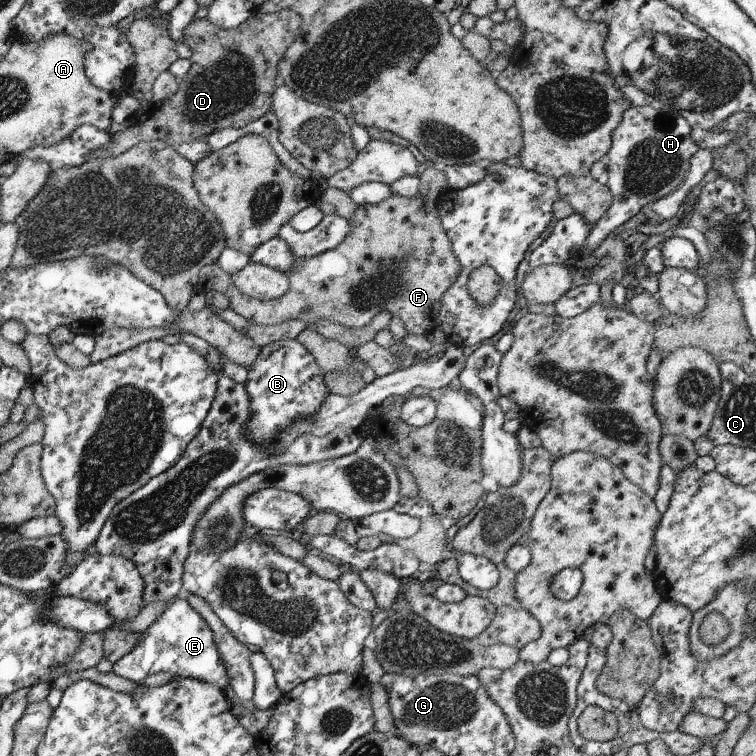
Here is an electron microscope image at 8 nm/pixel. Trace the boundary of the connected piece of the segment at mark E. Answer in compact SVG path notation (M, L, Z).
M178 599L148 630L142 632L138 646L113 664L112 670L122 678L134 684L143 684L152 674L166 672L173 677L190 676L204 680L224 689L230 683L224 660L219 657L215 633L208 626L207 620L188 604L187 600Z

